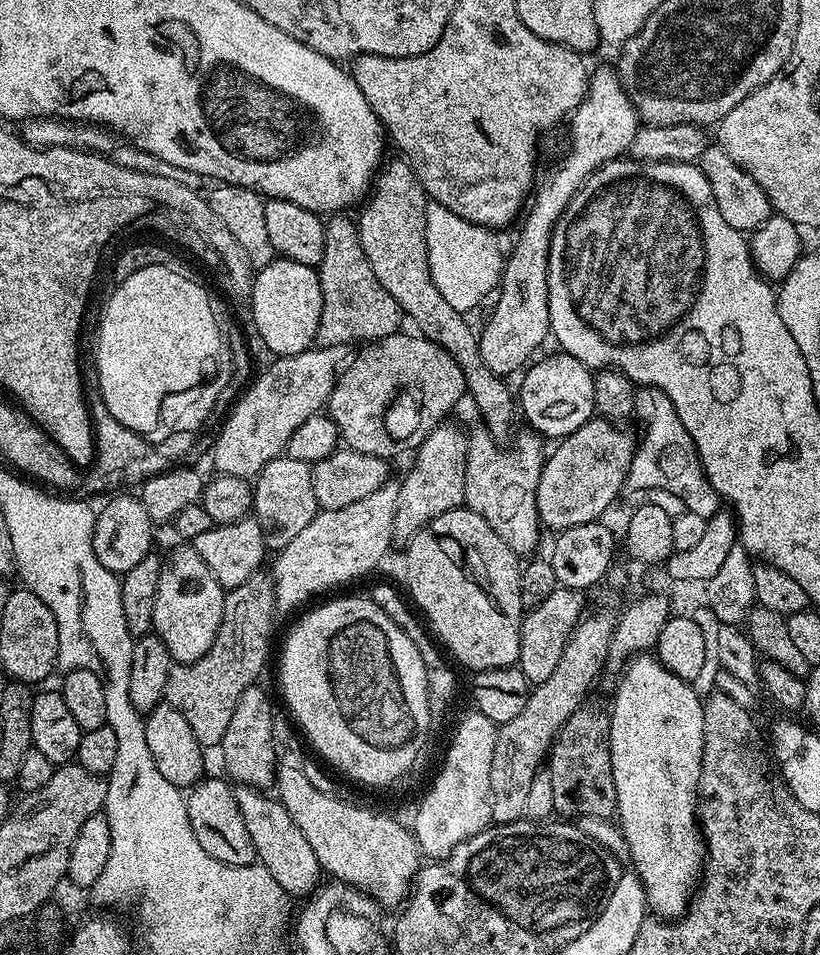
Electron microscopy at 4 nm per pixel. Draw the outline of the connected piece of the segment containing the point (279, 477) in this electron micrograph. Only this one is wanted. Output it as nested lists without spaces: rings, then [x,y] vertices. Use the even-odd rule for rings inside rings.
[[[281,454],[254,477],[252,512],[258,526],[262,526],[265,549],[279,550],[290,546],[290,542],[294,542],[294,538],[298,538],[298,534],[302,534],[302,530],[310,526],[317,511],[312,465],[298,462],[298,458],[290,458],[287,454]]]

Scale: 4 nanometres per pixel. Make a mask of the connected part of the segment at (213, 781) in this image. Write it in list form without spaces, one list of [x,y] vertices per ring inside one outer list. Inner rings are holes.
[[[209,775],[201,778],[186,792],[186,814],[190,818],[190,826],[194,830],[194,838],[210,858],[218,858],[218,862],[226,862],[230,866],[246,866],[256,860],[254,842],[250,842],[250,833],[246,831],[246,822],[242,822],[242,812],[238,810],[238,802],[233,785],[227,779]]]

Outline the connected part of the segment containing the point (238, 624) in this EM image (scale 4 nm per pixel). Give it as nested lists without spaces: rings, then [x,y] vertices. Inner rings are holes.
[[[267,571],[254,573],[242,586],[227,589],[224,597],[224,613],[214,638],[214,646],[189,664],[173,663],[166,678],[164,700],[194,730],[201,749],[215,749],[230,726],[234,706],[247,688],[253,687],[268,660],[268,647],[272,644],[272,619],[278,616],[276,607],[276,581]]]

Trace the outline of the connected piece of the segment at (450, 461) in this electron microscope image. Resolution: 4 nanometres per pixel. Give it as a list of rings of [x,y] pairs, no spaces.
[[[452,423],[440,424],[420,441],[420,447],[414,452],[416,461],[413,462],[412,469],[405,474],[404,480],[399,481],[400,493],[398,494],[398,506],[394,510],[394,530],[392,531],[397,541],[411,540],[414,533],[422,530],[434,518],[438,518],[438,514],[446,514],[451,508],[459,508],[464,504],[464,487],[466,486],[464,475],[466,474],[469,433],[463,432],[458,425]]]

